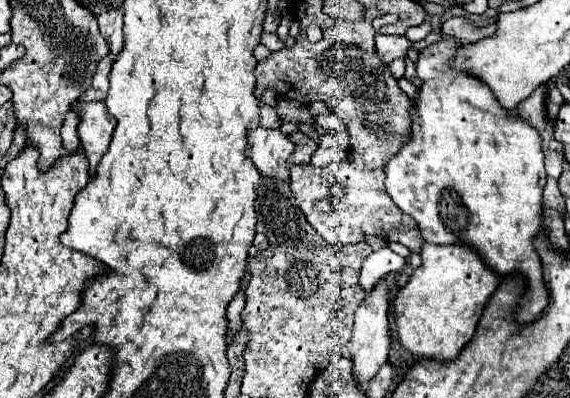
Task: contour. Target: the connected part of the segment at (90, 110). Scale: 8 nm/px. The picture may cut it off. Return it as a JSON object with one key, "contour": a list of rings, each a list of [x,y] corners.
{"contour":[[[88,102],[88,104],[74,104],[80,112],[80,124],[78,124],[78,138],[82,142],[82,148],[90,160],[88,172],[94,174],[98,162],[108,150],[112,132],[114,132],[114,118],[106,110],[104,102]]]}

